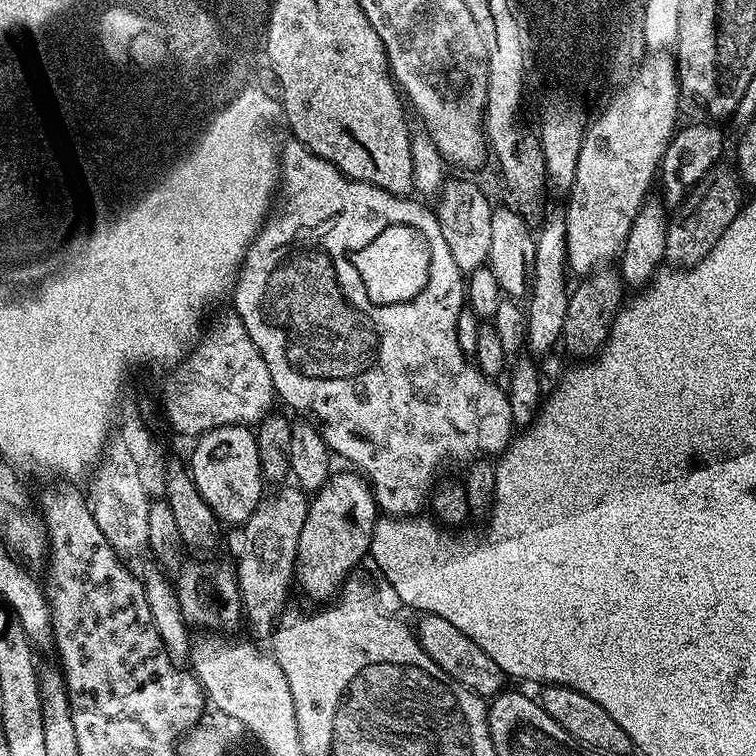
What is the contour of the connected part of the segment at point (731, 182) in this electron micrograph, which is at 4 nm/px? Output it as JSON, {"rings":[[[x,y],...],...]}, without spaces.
{"rings":[[[717,166],[706,173],[671,213],[664,259],[673,269],[687,270],[702,263],[710,254],[710,250],[714,250],[718,238],[722,238],[726,226],[730,226],[730,222],[734,222],[734,218],[739,214],[742,207],[742,181],[731,167],[724,167]]]}

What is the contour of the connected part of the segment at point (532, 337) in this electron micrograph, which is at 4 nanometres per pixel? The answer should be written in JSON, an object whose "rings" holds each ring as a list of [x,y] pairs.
{"rings":[[[545,223],[539,229],[535,237],[536,253],[530,261],[530,291],[527,293],[526,315],[527,335],[526,348],[529,353],[548,352],[555,344],[561,343],[564,334],[564,319],[566,318],[566,306],[570,295],[568,267],[568,251],[566,250],[566,238],[564,237],[563,223]]]}

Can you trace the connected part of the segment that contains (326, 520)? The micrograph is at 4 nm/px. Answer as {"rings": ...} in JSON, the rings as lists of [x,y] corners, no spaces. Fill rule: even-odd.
{"rings":[[[319,492],[311,499],[307,518],[301,527],[300,542],[296,547],[295,577],[310,598],[320,604],[331,601],[353,573],[352,568],[369,553],[372,545],[373,526],[378,519],[378,509],[373,493],[368,496],[321,496]]]}

